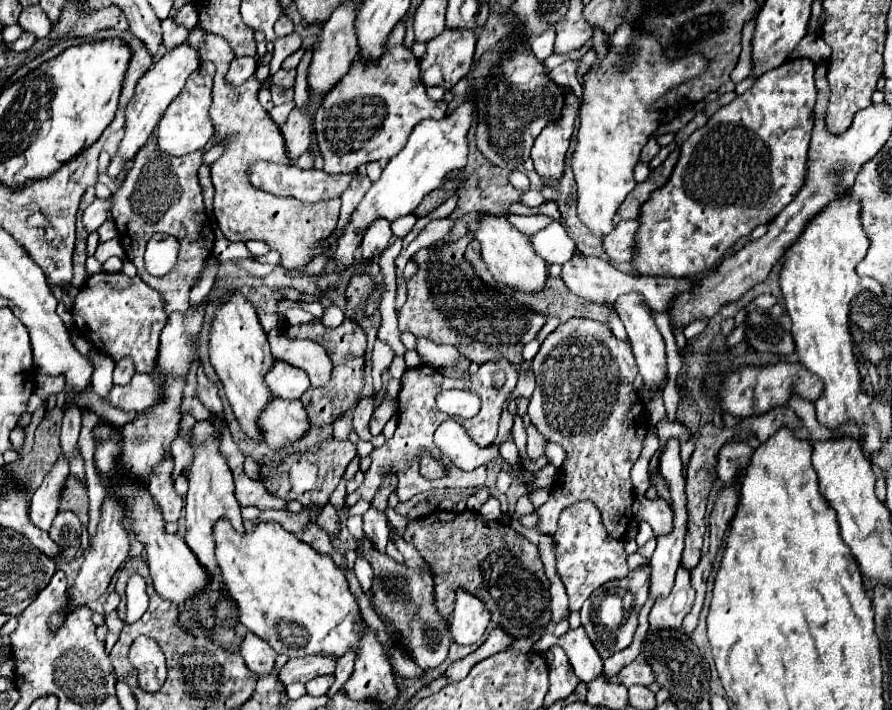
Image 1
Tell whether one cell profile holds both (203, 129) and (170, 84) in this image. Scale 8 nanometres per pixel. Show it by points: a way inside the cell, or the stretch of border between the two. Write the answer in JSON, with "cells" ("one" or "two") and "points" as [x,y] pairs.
{"cells":"two","points":[[153,139],[155,129],[163,113],[169,108],[173,99],[183,90],[189,77],[199,68],[202,62]]}

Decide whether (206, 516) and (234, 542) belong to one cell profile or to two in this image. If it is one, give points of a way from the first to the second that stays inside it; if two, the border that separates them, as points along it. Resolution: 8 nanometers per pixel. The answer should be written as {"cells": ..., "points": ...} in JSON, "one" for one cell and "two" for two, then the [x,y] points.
{"cells":"two","points":[[225,591],[226,587],[215,557],[215,544],[212,534],[214,524],[221,517],[226,517],[238,532],[246,531]]}

